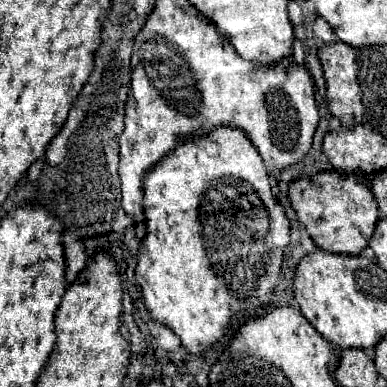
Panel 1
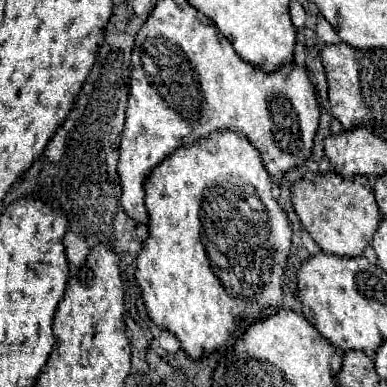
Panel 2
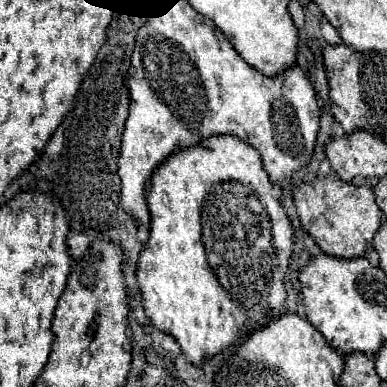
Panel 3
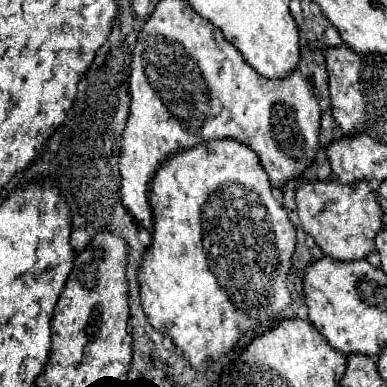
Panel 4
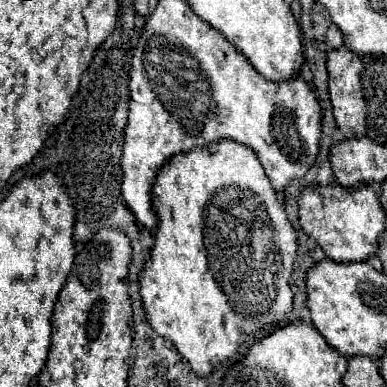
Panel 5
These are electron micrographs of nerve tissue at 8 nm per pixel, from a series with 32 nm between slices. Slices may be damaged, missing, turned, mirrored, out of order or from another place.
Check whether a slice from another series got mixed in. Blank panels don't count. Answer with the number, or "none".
none

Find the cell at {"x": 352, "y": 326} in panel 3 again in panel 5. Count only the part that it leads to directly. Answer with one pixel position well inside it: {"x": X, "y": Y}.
{"x": 358, "y": 312}

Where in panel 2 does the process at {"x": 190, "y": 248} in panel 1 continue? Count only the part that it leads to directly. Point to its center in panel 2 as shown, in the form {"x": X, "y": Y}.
{"x": 217, "y": 243}

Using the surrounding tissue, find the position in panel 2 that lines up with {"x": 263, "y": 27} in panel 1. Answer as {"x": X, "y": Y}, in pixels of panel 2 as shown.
{"x": 263, "y": 27}

